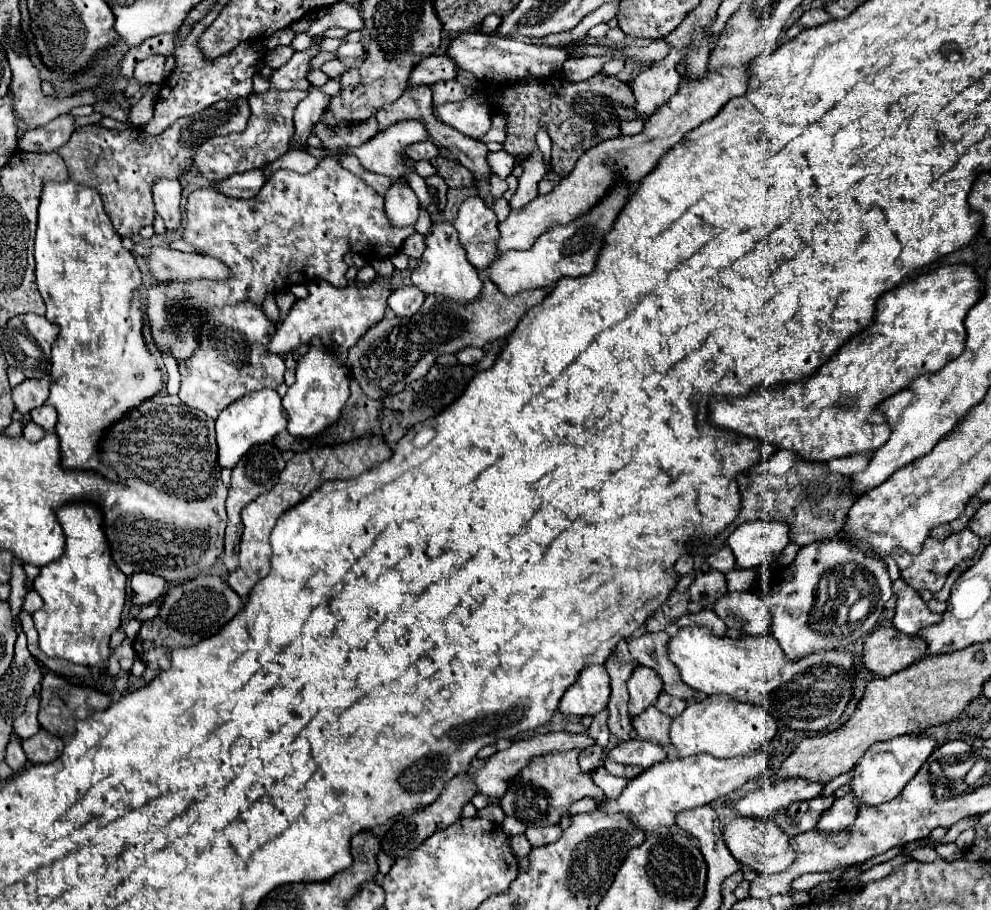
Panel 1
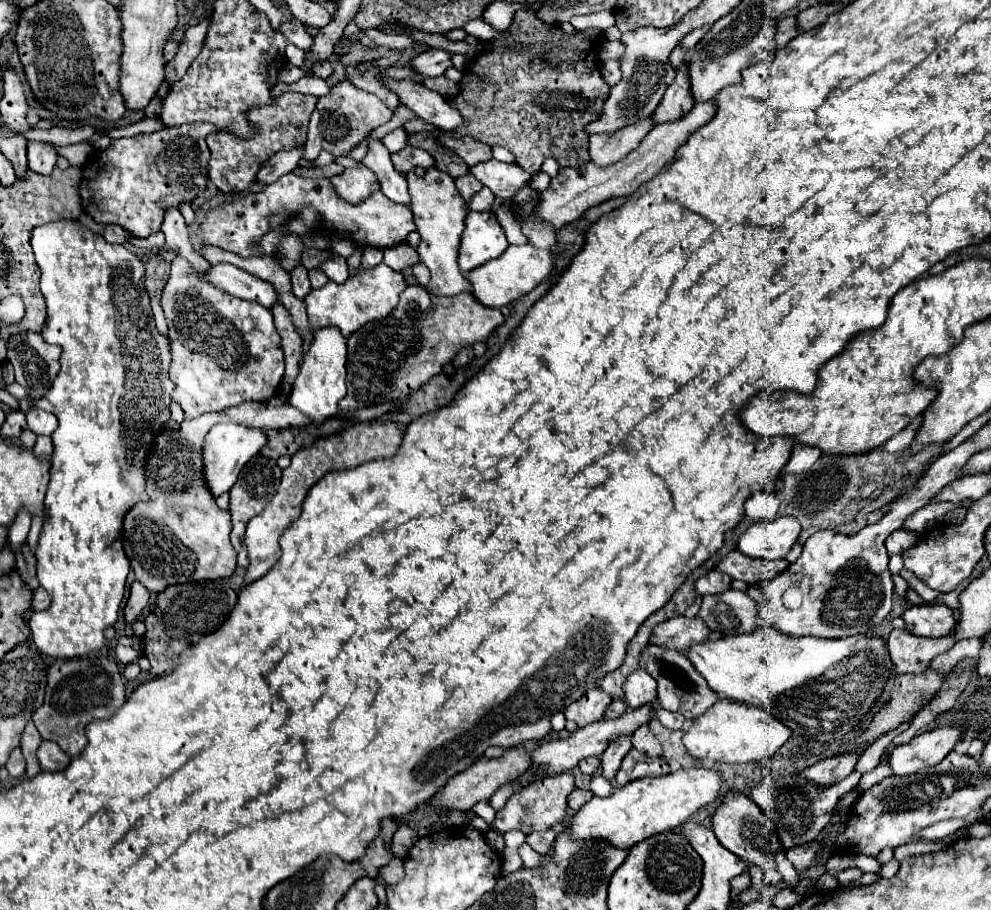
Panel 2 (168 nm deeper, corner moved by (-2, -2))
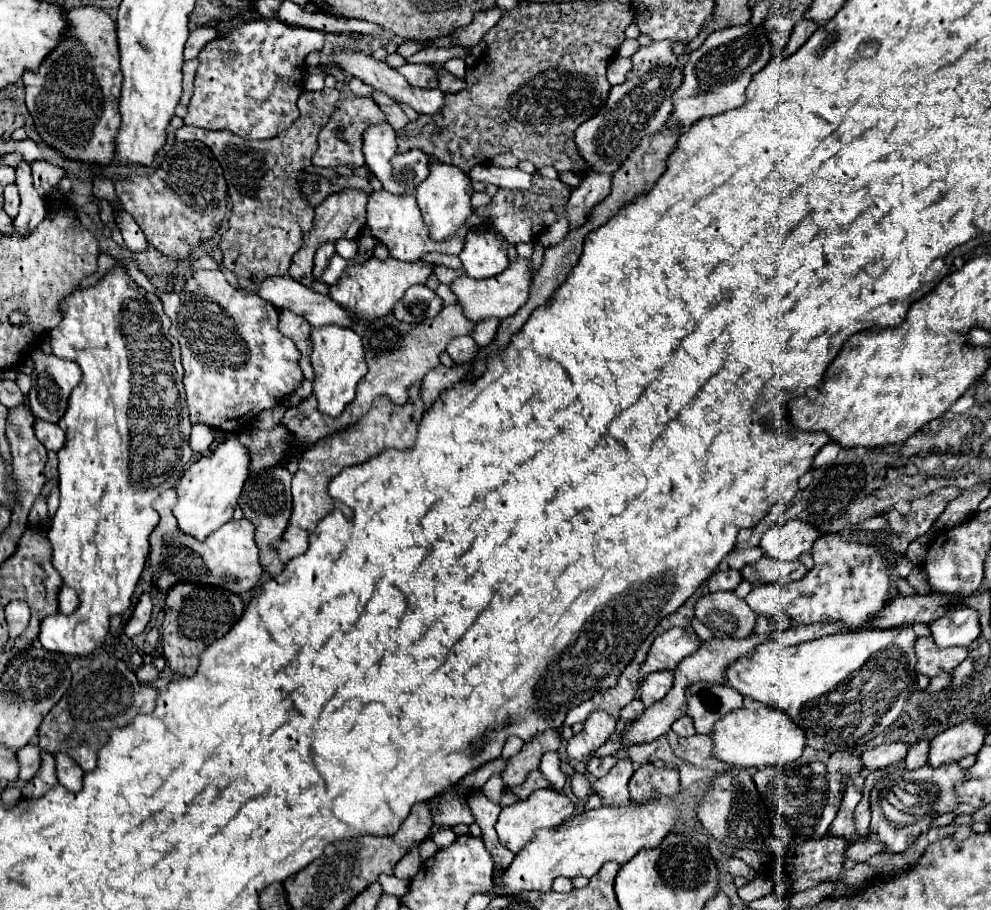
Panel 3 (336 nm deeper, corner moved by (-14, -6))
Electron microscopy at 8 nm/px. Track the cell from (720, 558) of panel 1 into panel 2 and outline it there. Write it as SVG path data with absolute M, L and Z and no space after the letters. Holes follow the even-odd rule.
M732 550L728 556L722 558L718 564L720 572L730 574L734 580L744 580L746 584L756 584L762 580L770 580L782 570L788 568L788 560L762 560L762 558L748 558L738 550Z

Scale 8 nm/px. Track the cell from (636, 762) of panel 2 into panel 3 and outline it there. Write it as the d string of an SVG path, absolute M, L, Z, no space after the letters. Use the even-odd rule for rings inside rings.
M646 762L634 772L628 788L634 800L644 800L654 792L676 796L680 792L680 776L674 768L656 768L652 762Z

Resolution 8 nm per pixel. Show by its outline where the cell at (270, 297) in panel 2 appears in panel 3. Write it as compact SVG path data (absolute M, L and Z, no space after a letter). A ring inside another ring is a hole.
M272 276L256 282L256 294L276 306L278 310L288 308L300 316L304 316L312 326L352 326L354 320L340 308L336 302L332 302L324 294L316 294L304 284L296 282L294 278L286 276Z

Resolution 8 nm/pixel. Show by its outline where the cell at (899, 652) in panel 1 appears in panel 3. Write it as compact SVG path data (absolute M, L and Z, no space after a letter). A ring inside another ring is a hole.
M928 636L928 638L918 638L916 640L916 658L918 658L918 664L916 664L916 672L918 674L926 674L926 676L938 676L940 672L952 672L964 658L968 656L966 648L942 648L938 650L938 646L934 644L934 640Z

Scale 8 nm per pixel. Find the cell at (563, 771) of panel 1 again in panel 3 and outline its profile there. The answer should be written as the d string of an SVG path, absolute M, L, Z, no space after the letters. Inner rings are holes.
M542 788L542 790L532 792L526 800L520 800L520 802L516 802L512 806L502 808L502 812L498 816L498 822L496 822L496 832L500 836L500 842L504 846L508 846L508 850L520 852L520 848L524 848L524 844L534 838L536 830L560 826L572 814L574 814L574 802L564 792L556 792L556 790L550 790L550 788Z

